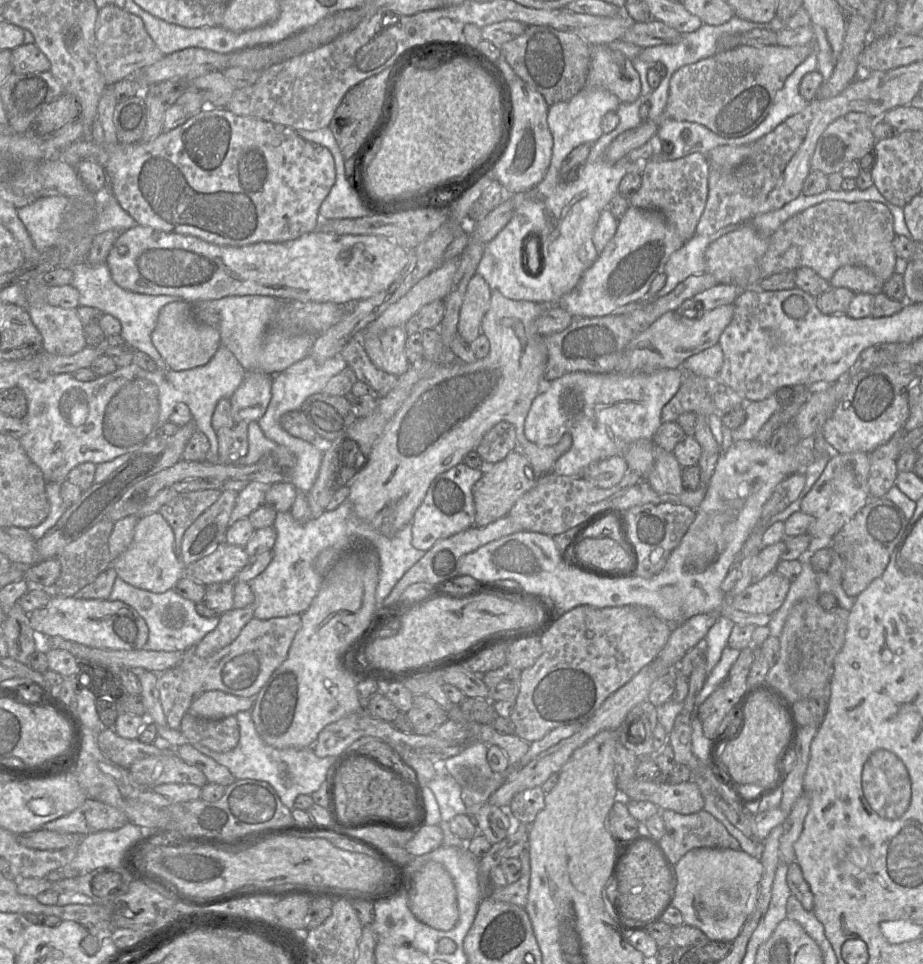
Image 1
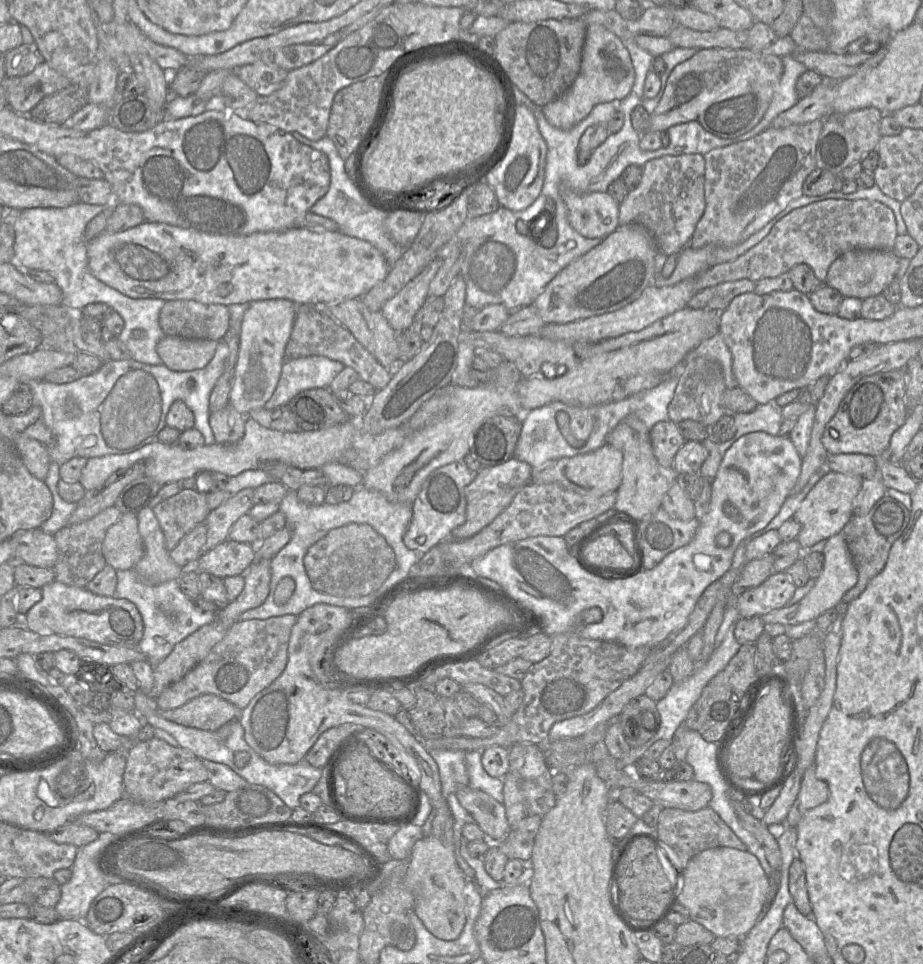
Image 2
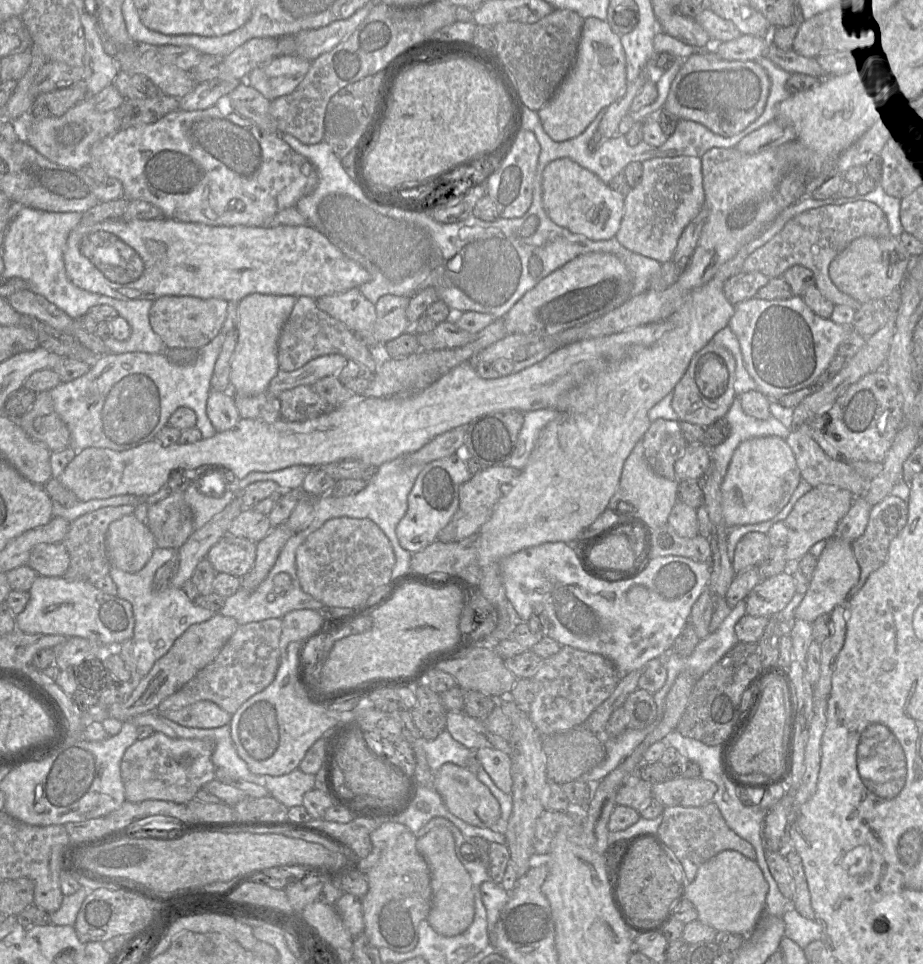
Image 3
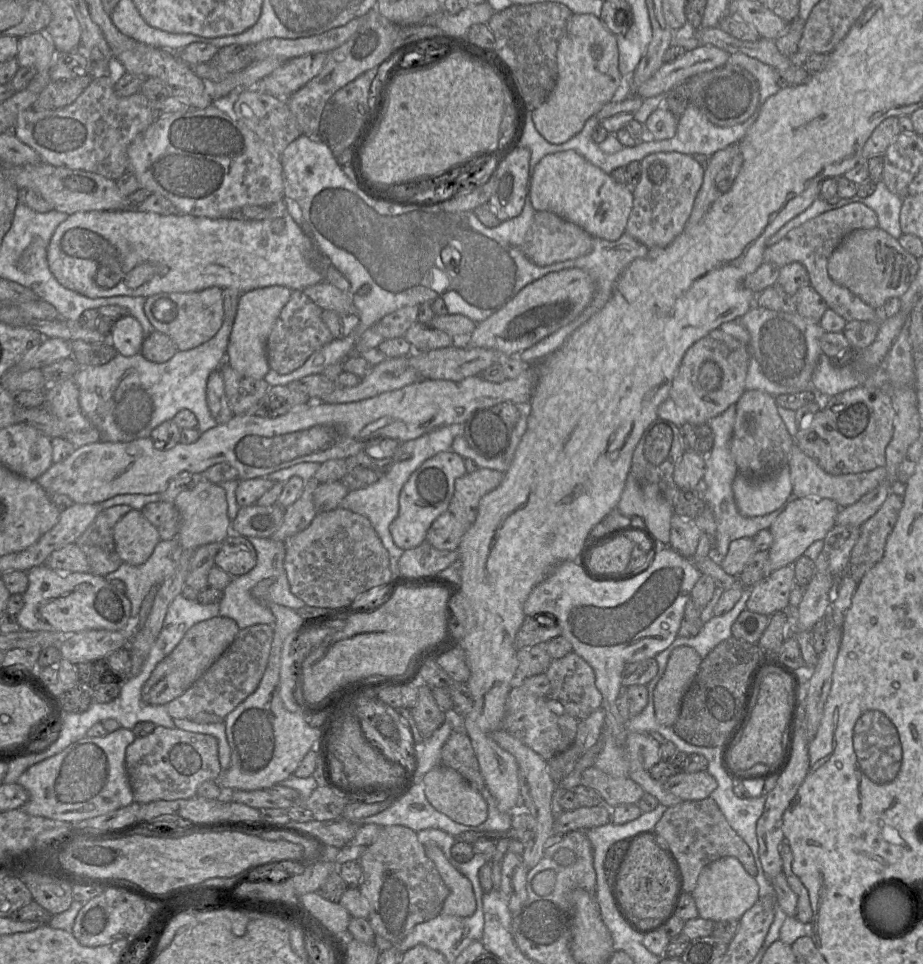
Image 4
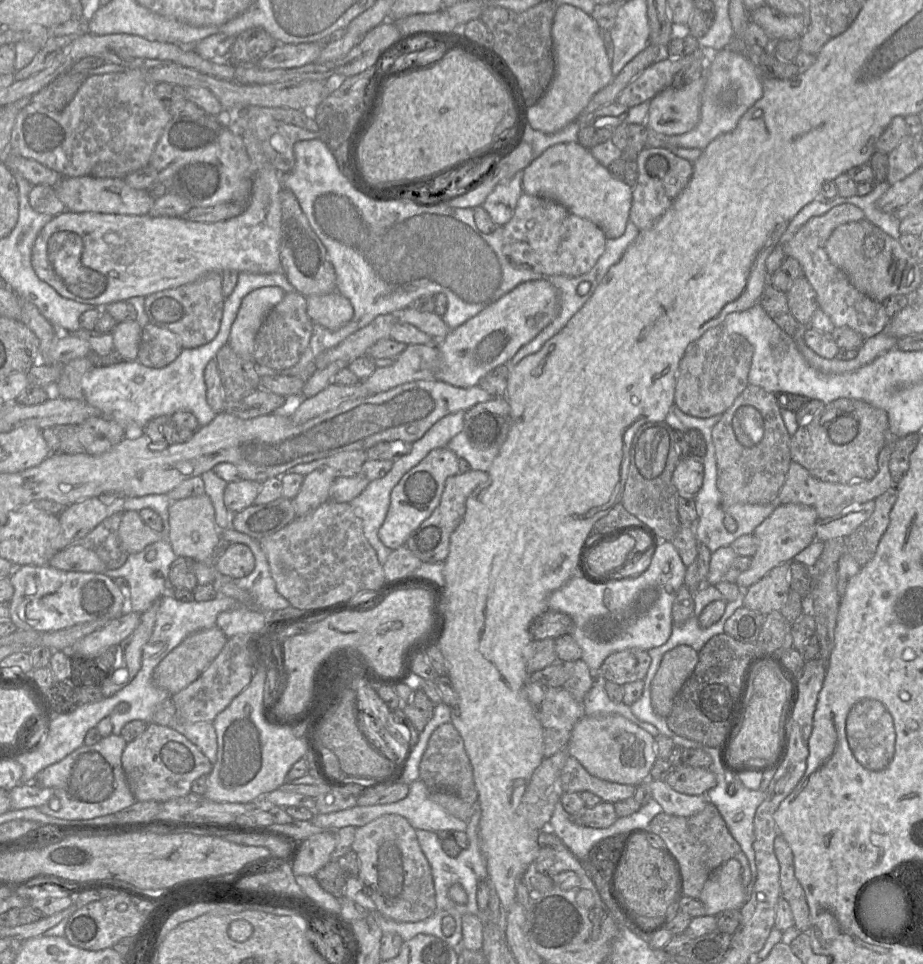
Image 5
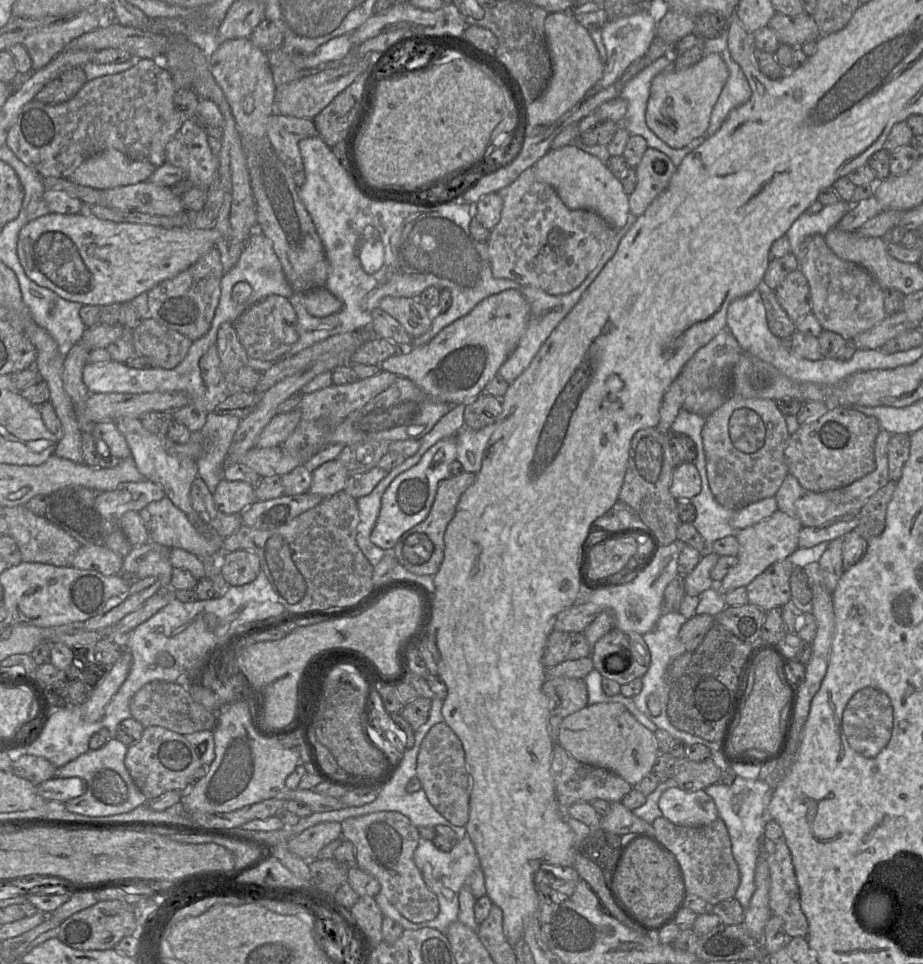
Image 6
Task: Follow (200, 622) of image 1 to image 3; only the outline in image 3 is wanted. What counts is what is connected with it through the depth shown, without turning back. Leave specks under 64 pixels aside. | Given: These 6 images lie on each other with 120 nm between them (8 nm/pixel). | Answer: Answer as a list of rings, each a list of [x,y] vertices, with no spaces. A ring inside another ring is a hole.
[[[156,548],[151,559],[138,572],[129,573],[112,567],[109,574],[118,587],[117,596],[132,605],[134,615],[134,633],[132,637],[137,666],[135,674],[138,683],[145,677],[157,660],[162,658],[173,643],[185,630],[193,624],[204,622],[216,613],[202,608],[191,601],[182,588],[168,585],[164,589],[156,589],[154,577],[159,568],[171,561],[178,554],[178,549]]]

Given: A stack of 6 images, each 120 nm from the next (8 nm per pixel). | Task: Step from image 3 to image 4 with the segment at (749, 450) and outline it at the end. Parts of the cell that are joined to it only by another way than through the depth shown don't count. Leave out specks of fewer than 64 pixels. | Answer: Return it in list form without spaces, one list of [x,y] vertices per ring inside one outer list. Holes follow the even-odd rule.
[[[789,466],[761,479],[738,473],[732,489],[740,514],[746,517],[769,514],[780,508],[792,494]]]

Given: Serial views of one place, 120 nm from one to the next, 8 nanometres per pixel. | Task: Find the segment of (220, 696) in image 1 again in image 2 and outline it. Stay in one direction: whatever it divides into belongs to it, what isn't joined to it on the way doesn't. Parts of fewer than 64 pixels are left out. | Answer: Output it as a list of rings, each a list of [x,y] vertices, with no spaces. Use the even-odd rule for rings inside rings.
[[[202,694],[175,709],[159,708],[159,715],[164,719],[205,731],[217,731],[233,719],[239,719],[241,712],[237,706],[214,694]]]

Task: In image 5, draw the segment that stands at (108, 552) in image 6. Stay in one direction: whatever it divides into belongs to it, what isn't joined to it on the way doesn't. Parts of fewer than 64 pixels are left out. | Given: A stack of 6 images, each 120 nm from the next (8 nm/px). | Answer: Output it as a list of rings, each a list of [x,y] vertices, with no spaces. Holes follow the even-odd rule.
[[[73,543],[56,552],[49,565],[66,571],[105,573],[107,570],[99,556],[80,543]]]

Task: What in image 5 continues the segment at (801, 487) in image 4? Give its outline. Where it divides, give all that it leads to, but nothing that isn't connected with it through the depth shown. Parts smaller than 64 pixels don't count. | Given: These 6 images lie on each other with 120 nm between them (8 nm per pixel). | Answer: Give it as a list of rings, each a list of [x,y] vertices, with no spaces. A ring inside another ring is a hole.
[[[889,438],[889,440],[878,455],[878,472],[869,480],[853,481],[845,484],[826,482],[812,476],[803,466],[791,461],[786,480],[777,497],[778,503],[808,505],[816,510],[818,519],[826,519],[841,513],[853,504],[861,504],[875,500],[889,488],[895,486],[889,470],[892,438]]]

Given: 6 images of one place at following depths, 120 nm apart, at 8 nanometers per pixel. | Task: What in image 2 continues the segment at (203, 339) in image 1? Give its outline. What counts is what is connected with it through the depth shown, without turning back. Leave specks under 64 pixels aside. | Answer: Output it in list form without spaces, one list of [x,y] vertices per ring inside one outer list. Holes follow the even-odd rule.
[[[165,336],[156,346],[163,364],[172,371],[204,368],[213,358],[218,341]]]

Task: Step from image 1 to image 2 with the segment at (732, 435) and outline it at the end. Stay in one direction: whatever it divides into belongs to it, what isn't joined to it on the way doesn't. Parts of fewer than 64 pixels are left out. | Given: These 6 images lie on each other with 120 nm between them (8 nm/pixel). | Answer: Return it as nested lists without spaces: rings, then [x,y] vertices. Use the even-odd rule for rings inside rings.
[[[771,400],[766,404],[758,404],[751,412],[734,413],[736,432],[729,440],[719,443],[719,452],[722,457],[731,445],[745,434],[766,432],[771,435],[779,435],[783,422],[781,411],[782,407],[775,400]]]

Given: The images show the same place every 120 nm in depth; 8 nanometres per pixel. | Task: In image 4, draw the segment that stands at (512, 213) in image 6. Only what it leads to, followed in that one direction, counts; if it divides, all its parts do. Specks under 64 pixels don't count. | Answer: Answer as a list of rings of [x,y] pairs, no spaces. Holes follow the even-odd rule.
[[[536,211],[533,223],[522,245],[524,254],[538,266],[548,266],[556,262],[576,259],[592,249],[595,237],[577,224],[549,211]]]

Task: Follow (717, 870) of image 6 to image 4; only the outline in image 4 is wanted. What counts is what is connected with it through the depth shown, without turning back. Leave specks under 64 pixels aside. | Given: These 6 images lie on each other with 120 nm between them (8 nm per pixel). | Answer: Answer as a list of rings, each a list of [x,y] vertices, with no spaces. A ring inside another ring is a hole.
[[[711,797],[683,801],[668,807],[654,829],[677,858],[683,873],[684,891],[692,893],[701,870],[722,857],[737,858],[754,878],[757,869],[753,854],[745,841],[732,829],[715,800]]]

